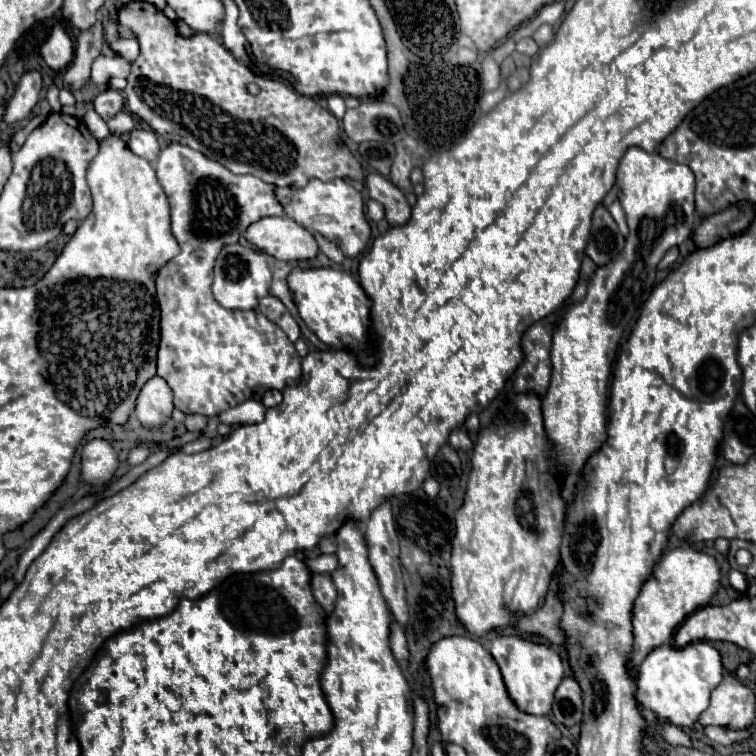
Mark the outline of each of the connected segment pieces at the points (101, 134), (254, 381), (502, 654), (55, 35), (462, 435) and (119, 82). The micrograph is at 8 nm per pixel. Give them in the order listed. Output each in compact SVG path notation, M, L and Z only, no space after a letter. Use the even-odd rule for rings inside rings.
M85 100L83 104L87 104L87 116L83 116L83 123L87 124L88 130L97 142L105 140L105 138L110 134L107 123L97 116L97 112L95 112L93 102L91 102L91 100Z
M171 142L161 150L155 162L157 178L171 204L171 230L181 246L181 254L167 262L157 274L157 298L161 308L161 342L157 352L157 374L169 384L175 394L175 408L185 414L203 414L207 418L221 414L249 398L261 400L261 396L275 388L283 390L295 386L301 380L301 356L287 334L267 320L257 310L227 310L211 292L213 264L225 244L235 244L249 224L263 216L283 216L283 206L277 202L273 184L267 184L255 176L237 176L219 162L209 160L201 152Z
M497 636L489 644L489 652L501 668L503 682L513 704L525 714L549 716L555 688L559 686L559 680L563 680L561 658L549 646L533 644L517 636Z
M55 24L51 34L43 42L39 53L51 70L55 70L55 72L65 70L73 56L73 40L61 24Z
M463 428L451 432L449 436L449 444L451 444L457 451L471 450L471 446L473 446L471 440L469 440L469 434L467 434Z
M99 55L91 68L91 81L97 87L111 85L113 89L123 91L130 73L130 64L119 56ZM110 82L110 84L109 84Z

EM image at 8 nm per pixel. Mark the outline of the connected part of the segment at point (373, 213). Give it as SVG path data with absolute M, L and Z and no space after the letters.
M371 200L371 202L367 204L367 216L369 216L373 222L379 222L379 220L385 216L383 204L379 204L377 200Z

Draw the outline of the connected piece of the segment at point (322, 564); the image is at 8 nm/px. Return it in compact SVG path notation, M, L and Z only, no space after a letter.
M321 554L308 559L306 564L312 573L332 573L338 566L336 555Z

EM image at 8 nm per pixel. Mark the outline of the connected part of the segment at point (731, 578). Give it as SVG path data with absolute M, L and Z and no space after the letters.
M729 570L727 582L729 582L735 590L739 590L739 592L745 592L745 590L747 590L747 580L745 580L745 576L743 576L739 570Z

